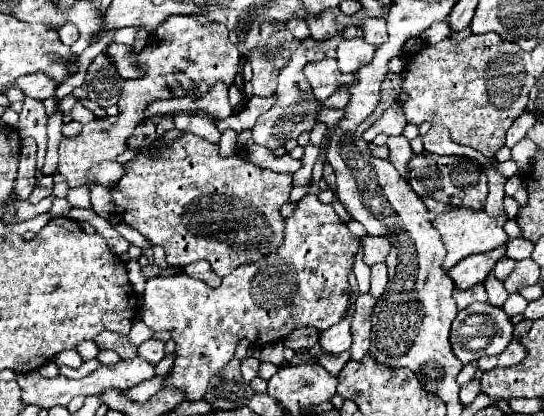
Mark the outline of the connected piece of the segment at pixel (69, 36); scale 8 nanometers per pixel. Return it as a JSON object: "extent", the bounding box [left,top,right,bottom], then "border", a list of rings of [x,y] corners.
{"extent":[59,23,79,45],"border":[[[71,23],[63,25],[63,27],[59,29],[59,37],[63,39],[63,43],[65,43],[65,45],[73,45],[73,43],[77,41],[77,37],[79,37],[79,33],[77,33],[77,27],[73,27]]]}

